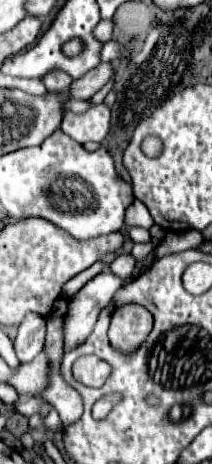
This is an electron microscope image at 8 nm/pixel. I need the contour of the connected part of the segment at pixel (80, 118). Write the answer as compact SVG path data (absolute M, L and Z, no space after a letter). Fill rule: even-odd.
M95 105L85 113L65 113L59 129L73 141L85 145L87 141L103 141L110 124L110 108L107 105Z

